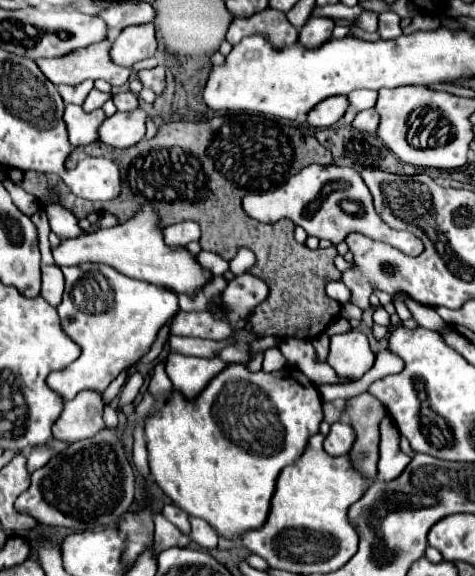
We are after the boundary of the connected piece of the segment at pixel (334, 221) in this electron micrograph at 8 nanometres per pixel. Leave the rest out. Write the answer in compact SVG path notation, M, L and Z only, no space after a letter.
M308 165L300 173L296 173L284 187L267 191L250 191L244 197L244 211L256 221L276 223L280 219L290 219L308 235L328 239L332 245L344 241L348 233L358 231L370 239L388 243L404 251L406 255L422 253L422 241L416 235L408 231L396 231L376 215L368 187L364 185L362 177L350 167Z

